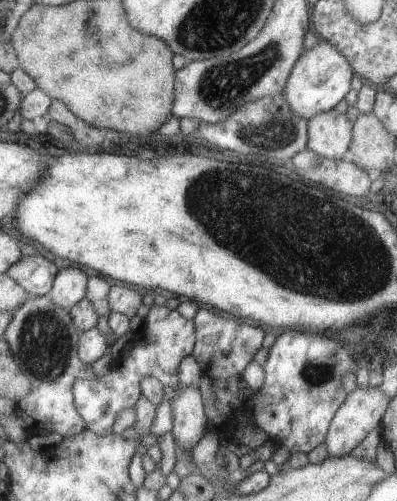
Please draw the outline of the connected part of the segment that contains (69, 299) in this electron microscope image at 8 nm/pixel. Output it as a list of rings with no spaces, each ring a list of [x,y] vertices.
[[[79,267],[59,269],[52,283],[50,296],[62,308],[69,309],[87,296],[88,279]]]

